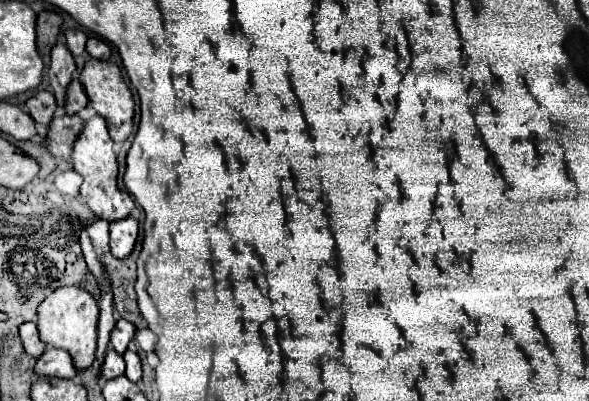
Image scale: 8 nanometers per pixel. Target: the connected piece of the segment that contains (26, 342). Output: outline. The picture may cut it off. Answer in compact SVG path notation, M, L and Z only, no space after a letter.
M25 322L19 326L19 334L21 334L21 340L23 340L23 346L27 350L27 354L39 358L45 350L45 342L41 342L39 338L39 330L37 330L37 324L35 322Z

